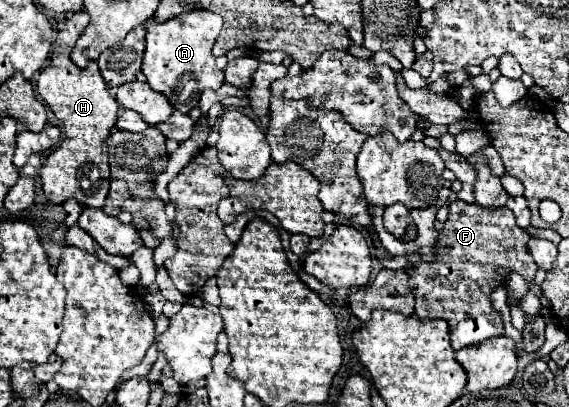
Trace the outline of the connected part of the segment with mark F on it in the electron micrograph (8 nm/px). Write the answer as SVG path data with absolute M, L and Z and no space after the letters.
M455 200L443 230L437 234L435 260L425 262L419 252L407 254L413 262L405 272L409 274L409 286L415 296L415 316L445 318L455 350L503 336L503 318L493 308L491 292L503 286L505 276L511 272L521 274L527 284L535 280L537 264L533 264L533 256L525 248L529 236L525 228L515 224L515 214L509 208L481 208L479 204Z

